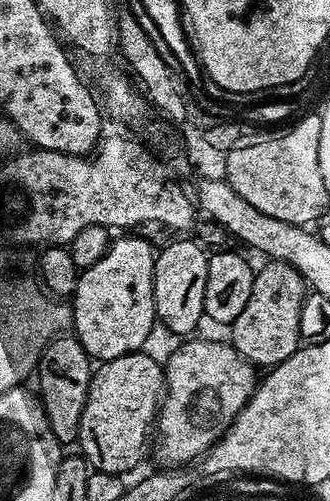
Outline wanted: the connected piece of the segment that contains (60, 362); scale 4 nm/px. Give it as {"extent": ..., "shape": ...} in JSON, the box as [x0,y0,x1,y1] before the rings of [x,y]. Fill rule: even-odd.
{"extent":[35,336,91,444],"shape":[[[58,336],[46,346],[45,351],[41,353],[40,360],[37,361],[35,371],[38,386],[36,386],[36,389],[39,391],[41,406],[45,410],[51,432],[57,437],[57,441],[62,444],[72,443],[76,439],[91,377],[89,355],[86,354],[76,337],[65,337]]]}

